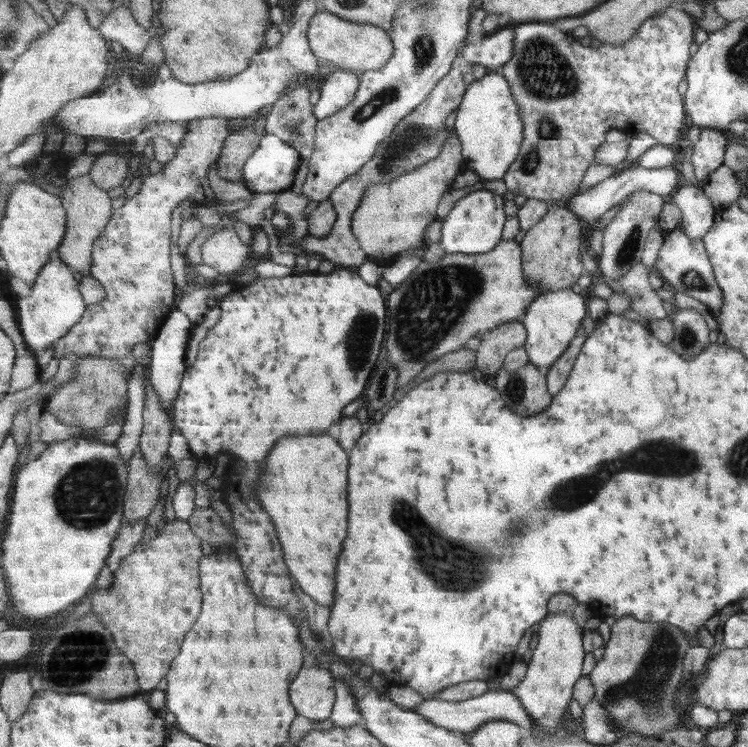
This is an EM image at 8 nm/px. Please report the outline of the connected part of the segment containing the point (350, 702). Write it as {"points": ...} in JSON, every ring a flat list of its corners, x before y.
{"points":[[343,679,336,680,336,702,330,719,334,727,353,728,353,726,365,727,365,719,358,707,359,701,353,695,353,689]]}

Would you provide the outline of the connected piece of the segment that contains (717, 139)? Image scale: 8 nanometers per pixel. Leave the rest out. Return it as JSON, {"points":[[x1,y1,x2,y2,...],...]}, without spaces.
{"points":[[713,128,700,129,699,139,692,145,689,158,696,181,706,180,709,174,722,164,726,142,723,131]]}

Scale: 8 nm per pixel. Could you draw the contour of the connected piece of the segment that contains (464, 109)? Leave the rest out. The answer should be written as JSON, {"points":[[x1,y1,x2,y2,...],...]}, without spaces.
{"points":[[489,71,483,78,468,85,464,100,456,112,454,130,460,138,466,168,472,169,481,180,501,180,509,165,515,161,522,141,522,124,504,75]]}

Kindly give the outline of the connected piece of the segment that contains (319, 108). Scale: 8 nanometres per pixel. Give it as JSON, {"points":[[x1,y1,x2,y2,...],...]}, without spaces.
{"points":[[334,66,325,81,319,84,321,92,319,101,314,105,314,115,318,120,325,120,340,112,342,108,349,106,355,100,360,89,360,75,349,73]]}

